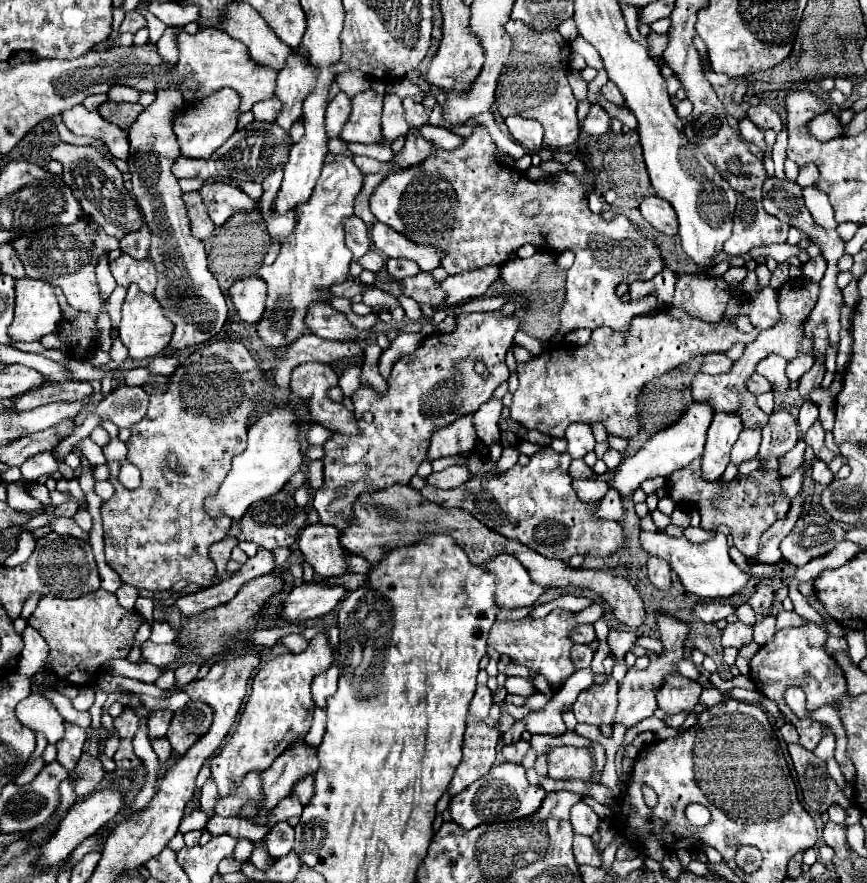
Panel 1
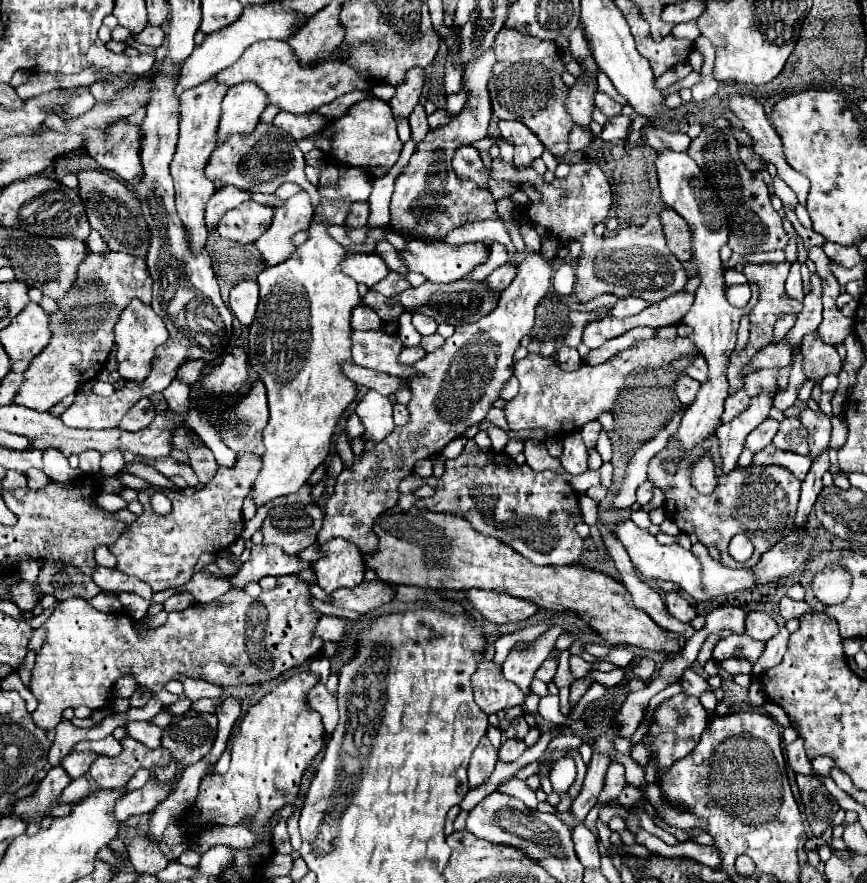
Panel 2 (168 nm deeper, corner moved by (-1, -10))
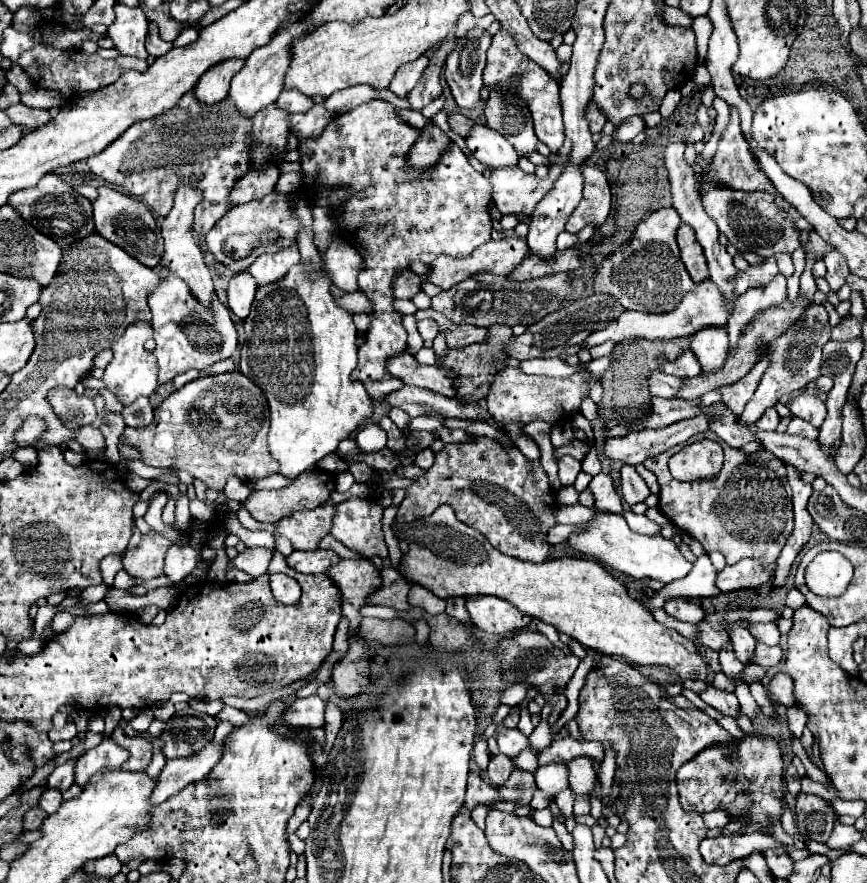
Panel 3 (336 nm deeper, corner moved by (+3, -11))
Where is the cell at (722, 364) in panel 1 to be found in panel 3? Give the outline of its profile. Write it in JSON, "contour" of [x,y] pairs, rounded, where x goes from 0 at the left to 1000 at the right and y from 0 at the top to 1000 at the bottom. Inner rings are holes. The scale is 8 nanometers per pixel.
{"contour":[[[792,395],[779,409],[767,411],[762,416],[762,420],[788,429],[788,427],[804,427],[804,416],[806,416],[806,407],[802,404],[802,400],[797,395]]]}

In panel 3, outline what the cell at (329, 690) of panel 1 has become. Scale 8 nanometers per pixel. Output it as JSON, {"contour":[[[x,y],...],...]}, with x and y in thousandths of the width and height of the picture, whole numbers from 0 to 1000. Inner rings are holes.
{"contour":[[[361,787],[352,792],[340,792],[326,807],[326,819],[331,823],[373,823],[375,821],[375,796]]]}

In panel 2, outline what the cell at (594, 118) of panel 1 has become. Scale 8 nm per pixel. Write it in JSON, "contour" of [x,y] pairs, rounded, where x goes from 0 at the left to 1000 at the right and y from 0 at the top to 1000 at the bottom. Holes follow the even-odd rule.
{"contour":[[[719,129],[702,134],[700,140],[696,143],[693,159],[705,161],[705,163],[714,163],[714,161],[719,161],[719,159],[723,156],[723,152],[725,152],[725,140],[728,140],[728,136],[725,136],[723,131],[719,131]]]}

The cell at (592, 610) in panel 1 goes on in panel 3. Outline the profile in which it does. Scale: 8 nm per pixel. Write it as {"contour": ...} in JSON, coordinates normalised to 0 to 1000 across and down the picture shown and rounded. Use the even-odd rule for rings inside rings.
{"contour":[[[607,801],[599,802],[600,802],[600,815],[596,823],[604,832],[610,835],[615,827],[617,826],[612,817],[612,809]]]}

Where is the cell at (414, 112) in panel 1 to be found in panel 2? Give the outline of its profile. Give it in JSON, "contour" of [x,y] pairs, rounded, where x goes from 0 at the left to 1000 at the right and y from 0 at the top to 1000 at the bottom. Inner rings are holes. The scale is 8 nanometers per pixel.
{"contour":[[[502,125],[499,129],[495,129],[493,138],[495,138],[495,145],[506,145],[518,138],[518,129],[513,125]]]}

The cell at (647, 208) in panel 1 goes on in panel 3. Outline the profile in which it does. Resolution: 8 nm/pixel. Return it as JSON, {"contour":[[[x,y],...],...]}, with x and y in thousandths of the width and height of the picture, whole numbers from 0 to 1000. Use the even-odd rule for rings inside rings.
{"contour":[[[785,255],[781,262],[781,275],[785,282],[785,293],[802,320],[811,320],[818,314],[818,305],[813,298],[813,289],[809,284],[809,277],[802,271],[802,262],[795,255]]]}

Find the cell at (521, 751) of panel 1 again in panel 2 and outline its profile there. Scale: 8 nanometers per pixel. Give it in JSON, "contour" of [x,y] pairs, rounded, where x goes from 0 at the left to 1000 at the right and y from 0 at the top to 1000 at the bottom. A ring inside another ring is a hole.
{"contour":[[[582,838],[580,845],[576,847],[576,861],[580,863],[594,863],[603,852],[606,852],[606,840],[603,838]]]}

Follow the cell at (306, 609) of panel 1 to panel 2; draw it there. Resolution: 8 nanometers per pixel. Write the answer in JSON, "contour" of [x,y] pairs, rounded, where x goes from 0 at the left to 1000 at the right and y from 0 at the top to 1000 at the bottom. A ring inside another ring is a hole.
{"contour":[[[428,657],[428,659],[416,659],[409,666],[386,668],[379,675],[377,686],[409,691],[409,693],[426,693],[426,691],[449,682],[451,677],[453,677],[453,668],[444,659]]]}

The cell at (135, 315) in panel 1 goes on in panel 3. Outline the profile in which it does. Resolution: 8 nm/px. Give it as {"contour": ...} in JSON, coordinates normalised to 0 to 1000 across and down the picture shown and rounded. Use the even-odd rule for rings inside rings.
{"contour":[[[151,366],[144,377],[137,382],[137,386],[128,393],[130,395],[130,407],[128,411],[121,416],[121,425],[119,425],[119,434],[121,438],[142,456],[142,459],[151,459],[158,450],[172,450],[179,441],[181,441],[181,409],[179,402],[170,400],[165,388],[170,384],[176,382],[176,373],[172,366]]]}

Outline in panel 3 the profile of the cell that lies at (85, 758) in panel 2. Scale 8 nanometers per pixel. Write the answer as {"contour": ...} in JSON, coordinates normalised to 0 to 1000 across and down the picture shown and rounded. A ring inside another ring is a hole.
{"contour":[[[119,837],[110,848],[98,851],[91,860],[89,860],[89,869],[87,869],[87,887],[91,891],[100,889],[100,884],[116,873],[119,869],[133,871],[140,869],[144,862],[149,860],[149,851],[144,851],[142,846],[137,846],[133,839],[128,837]]]}

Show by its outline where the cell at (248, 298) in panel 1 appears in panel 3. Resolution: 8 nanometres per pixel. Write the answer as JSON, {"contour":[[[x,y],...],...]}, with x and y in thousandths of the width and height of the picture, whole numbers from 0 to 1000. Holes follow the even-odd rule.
{"contour":[[[285,307],[273,309],[273,311],[264,318],[264,325],[262,325],[264,350],[266,350],[276,361],[283,361],[283,359],[287,357],[290,345],[292,345],[294,332],[296,332],[296,320],[294,320],[294,316],[292,316]]]}

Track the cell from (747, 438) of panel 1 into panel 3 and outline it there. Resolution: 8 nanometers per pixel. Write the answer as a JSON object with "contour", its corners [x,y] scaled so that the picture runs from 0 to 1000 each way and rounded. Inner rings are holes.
{"contour":[[[889,461],[889,463],[885,463],[885,465],[880,468],[880,472],[873,477],[873,484],[875,484],[875,486],[882,486],[882,488],[894,488],[896,481],[899,481],[899,477],[901,477],[901,472],[899,472],[896,465]]]}

